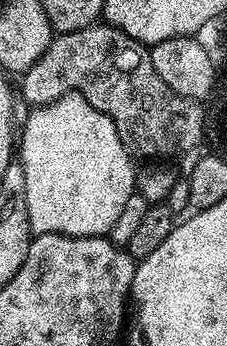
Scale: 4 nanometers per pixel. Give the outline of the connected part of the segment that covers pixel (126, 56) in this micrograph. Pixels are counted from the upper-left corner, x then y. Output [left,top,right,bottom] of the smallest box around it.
[20,22,203,157]

